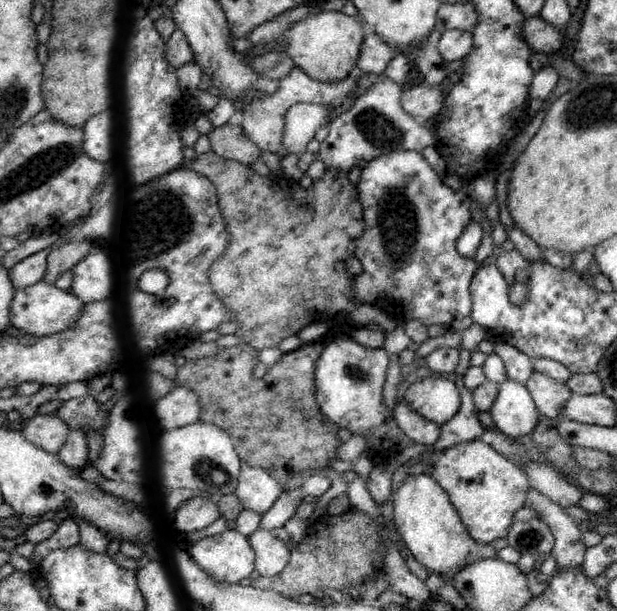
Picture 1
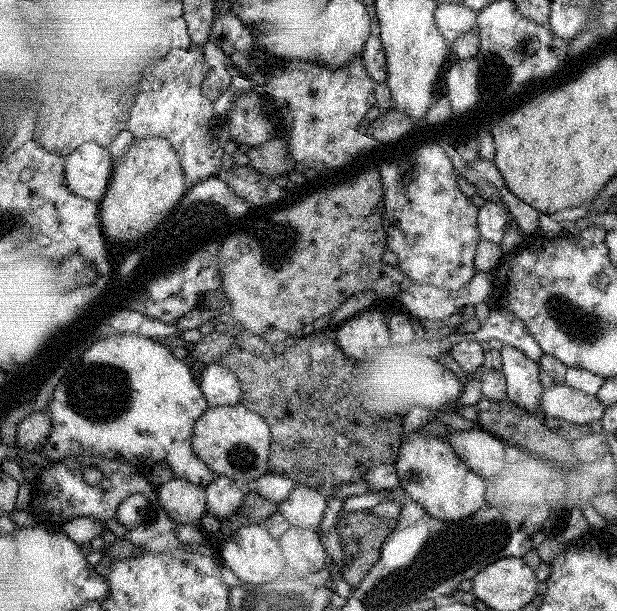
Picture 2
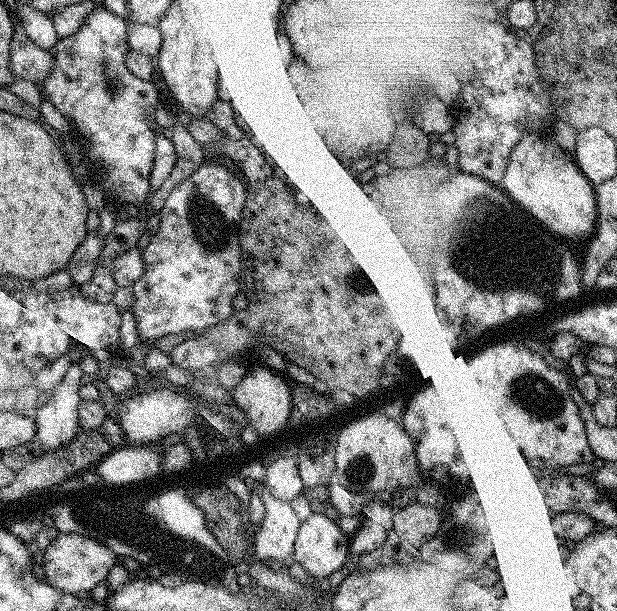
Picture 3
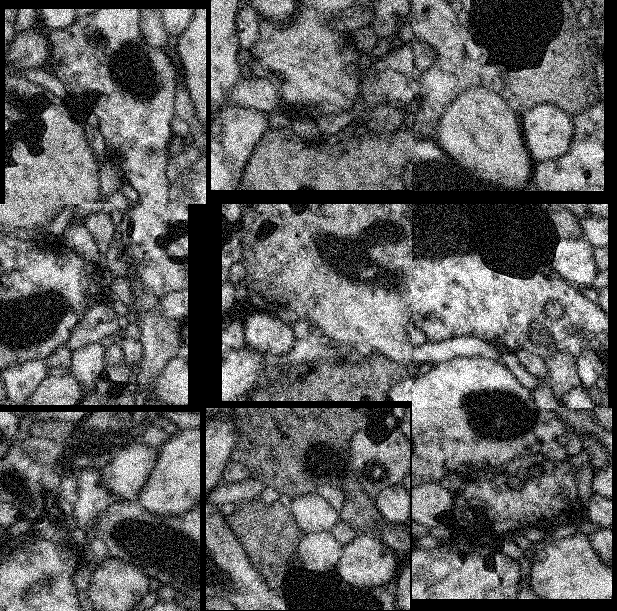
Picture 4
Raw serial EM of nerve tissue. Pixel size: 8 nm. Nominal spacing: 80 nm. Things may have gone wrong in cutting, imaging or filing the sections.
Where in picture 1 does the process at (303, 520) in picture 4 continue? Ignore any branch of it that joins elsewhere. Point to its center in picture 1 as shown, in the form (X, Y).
(257, 492)

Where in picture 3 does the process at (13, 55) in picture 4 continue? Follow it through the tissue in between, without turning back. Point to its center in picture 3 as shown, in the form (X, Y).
(28, 62)

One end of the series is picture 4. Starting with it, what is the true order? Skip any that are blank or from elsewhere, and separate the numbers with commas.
4, 2, 3, 1

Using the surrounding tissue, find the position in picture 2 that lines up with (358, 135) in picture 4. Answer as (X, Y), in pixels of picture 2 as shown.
(289, 175)

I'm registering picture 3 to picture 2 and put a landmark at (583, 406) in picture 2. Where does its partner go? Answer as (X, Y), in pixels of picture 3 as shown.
(3, 429)

